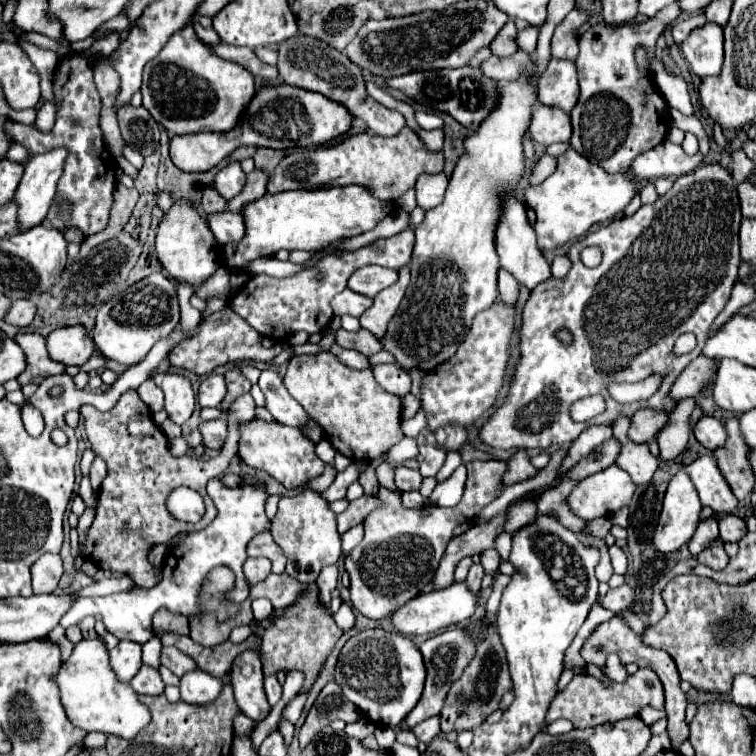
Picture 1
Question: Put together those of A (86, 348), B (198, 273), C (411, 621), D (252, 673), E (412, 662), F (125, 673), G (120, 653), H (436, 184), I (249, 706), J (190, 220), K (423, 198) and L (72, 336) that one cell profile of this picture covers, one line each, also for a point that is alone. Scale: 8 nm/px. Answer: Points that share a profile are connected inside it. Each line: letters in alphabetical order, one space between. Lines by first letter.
A L
B J
C
D I
E
F G
H K

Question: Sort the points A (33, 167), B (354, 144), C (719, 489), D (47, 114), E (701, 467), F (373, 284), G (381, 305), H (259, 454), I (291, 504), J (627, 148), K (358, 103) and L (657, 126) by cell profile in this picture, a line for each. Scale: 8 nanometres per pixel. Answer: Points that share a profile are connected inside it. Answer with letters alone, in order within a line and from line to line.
A
B
C E
D
F
G
H
I
J L
K

